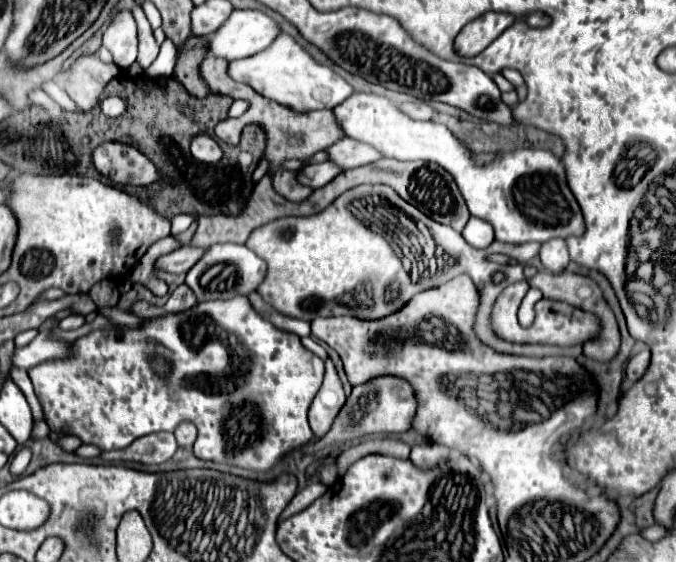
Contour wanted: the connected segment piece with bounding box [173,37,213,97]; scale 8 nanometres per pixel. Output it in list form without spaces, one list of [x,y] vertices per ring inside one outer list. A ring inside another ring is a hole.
[[[193,37],[185,43],[185,47],[177,55],[177,65],[173,75],[195,97],[213,95],[213,91],[209,91],[209,87],[205,87],[201,79],[201,61],[207,57],[207,49],[209,49],[207,37]]]

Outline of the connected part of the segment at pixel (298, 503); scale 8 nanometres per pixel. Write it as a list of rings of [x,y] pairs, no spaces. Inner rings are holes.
[[[311,481],[311,483],[309,483],[305,489],[301,489],[301,491],[295,495],[295,499],[287,505],[287,509],[281,513],[281,519],[287,519],[287,517],[303,511],[303,509],[305,509],[307,505],[311,505],[317,497],[321,497],[325,491],[327,491],[327,487],[325,487],[323,483]]]

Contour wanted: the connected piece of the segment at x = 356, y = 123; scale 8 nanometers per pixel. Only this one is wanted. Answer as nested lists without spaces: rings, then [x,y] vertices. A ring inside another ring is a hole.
[[[353,93],[345,103],[333,109],[337,123],[347,137],[373,145],[383,157],[399,161],[433,161],[449,171],[469,207],[473,217],[479,217],[495,229],[495,239],[511,245],[529,241],[545,243],[553,237],[581,235],[585,229],[581,209],[567,185],[565,167],[561,159],[545,149],[517,149],[501,151],[495,161],[479,165],[461,139],[439,123],[415,121],[405,115],[393,101],[373,93]],[[563,187],[563,197],[561,197]]]

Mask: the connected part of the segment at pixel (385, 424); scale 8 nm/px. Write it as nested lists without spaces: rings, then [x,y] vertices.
[[[383,375],[383,377],[371,379],[369,383],[361,383],[361,385],[353,387],[353,391],[351,391],[345,407],[337,415],[331,431],[321,441],[307,447],[307,451],[315,453],[317,449],[331,445],[333,441],[341,443],[341,441],[347,441],[353,437],[361,437],[363,433],[365,435],[369,435],[369,433],[403,433],[403,431],[411,429],[415,411],[417,411],[417,397],[415,397],[411,383],[407,383],[407,379],[393,377],[393,375]]]

